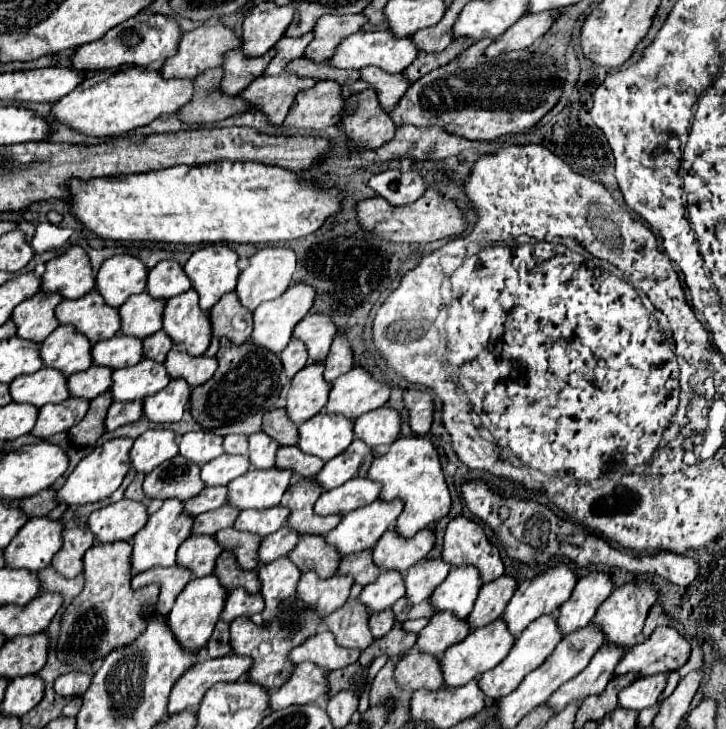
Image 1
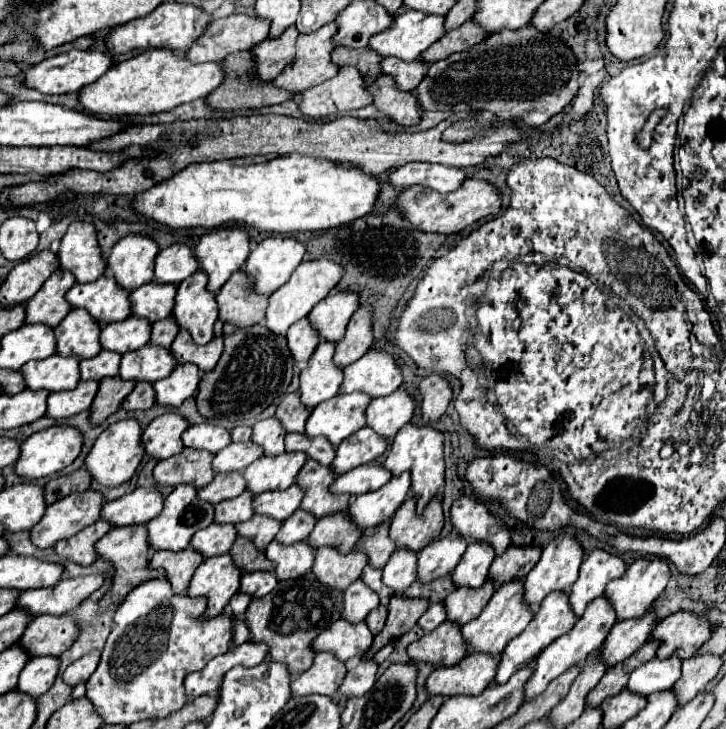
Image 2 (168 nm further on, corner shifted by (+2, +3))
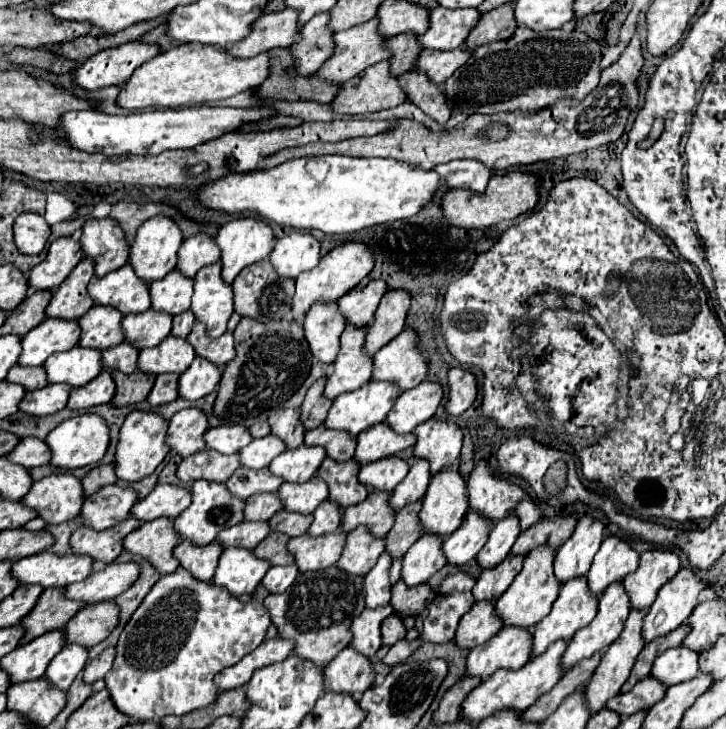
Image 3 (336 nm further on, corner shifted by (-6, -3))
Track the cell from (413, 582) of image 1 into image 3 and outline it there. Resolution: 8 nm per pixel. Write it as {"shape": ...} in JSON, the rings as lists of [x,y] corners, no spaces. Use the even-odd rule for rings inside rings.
{"shape":[[[470,511],[464,519],[464,525],[460,525],[442,543],[442,551],[446,555],[448,565],[462,567],[470,563],[478,555],[482,545],[488,541],[488,533],[490,525],[484,521],[484,517]]]}

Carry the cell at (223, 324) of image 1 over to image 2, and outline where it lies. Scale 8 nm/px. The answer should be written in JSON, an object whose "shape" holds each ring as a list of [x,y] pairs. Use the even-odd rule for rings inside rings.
{"shape":[[[244,267],[224,283],[224,287],[216,293],[216,301],[220,305],[220,319],[224,323],[236,323],[238,327],[252,327],[260,323],[268,307],[268,295],[252,291],[252,281]]]}

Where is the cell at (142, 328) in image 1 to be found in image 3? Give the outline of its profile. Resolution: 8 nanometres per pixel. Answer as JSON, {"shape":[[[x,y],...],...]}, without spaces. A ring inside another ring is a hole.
{"shape":[[[178,271],[168,273],[168,277],[154,281],[150,285],[150,299],[154,311],[164,311],[168,315],[178,315],[190,309],[192,279],[182,277]]]}

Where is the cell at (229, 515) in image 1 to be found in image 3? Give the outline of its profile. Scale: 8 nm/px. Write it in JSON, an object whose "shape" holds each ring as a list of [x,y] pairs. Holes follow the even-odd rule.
{"shape":[[[258,493],[244,501],[244,519],[246,521],[268,521],[280,509],[282,509],[282,503],[276,493]]]}

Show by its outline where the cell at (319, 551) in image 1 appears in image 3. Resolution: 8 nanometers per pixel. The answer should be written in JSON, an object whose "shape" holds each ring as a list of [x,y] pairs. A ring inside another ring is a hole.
{"shape":[[[370,491],[366,501],[344,509],[340,531],[350,533],[352,529],[366,525],[374,537],[384,537],[394,525],[394,511],[388,507],[388,495],[390,493]]]}

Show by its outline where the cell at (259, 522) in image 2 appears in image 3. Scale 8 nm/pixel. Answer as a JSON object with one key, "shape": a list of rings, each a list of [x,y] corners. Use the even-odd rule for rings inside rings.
{"shape":[[[280,511],[270,519],[270,531],[284,533],[288,537],[296,537],[296,535],[304,535],[310,523],[312,523],[312,515]]]}

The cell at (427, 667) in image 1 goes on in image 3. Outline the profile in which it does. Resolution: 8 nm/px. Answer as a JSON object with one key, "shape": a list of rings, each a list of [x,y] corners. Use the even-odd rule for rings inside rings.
{"shape":[[[480,601],[460,619],[454,643],[460,649],[474,649],[492,639],[498,629],[502,629],[502,625],[494,613],[494,601]]]}

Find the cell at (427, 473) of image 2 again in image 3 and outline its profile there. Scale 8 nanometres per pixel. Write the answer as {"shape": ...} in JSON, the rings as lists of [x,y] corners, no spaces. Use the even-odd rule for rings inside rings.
{"shape":[[[428,419],[414,429],[416,459],[426,459],[430,463],[430,475],[440,473],[444,467],[458,463],[462,447],[462,431],[454,423]]]}

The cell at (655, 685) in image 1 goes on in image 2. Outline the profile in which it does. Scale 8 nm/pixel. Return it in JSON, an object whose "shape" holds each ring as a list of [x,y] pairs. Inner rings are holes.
{"shape":[[[672,655],[668,659],[654,657],[632,671],[626,687],[634,693],[640,693],[642,697],[648,697],[656,691],[670,689],[682,675],[680,665],[682,665],[682,661],[676,655]]]}

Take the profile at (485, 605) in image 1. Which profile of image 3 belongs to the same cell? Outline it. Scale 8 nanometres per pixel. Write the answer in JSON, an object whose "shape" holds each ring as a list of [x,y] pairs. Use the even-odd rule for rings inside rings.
{"shape":[[[554,517],[554,519],[540,519],[528,531],[520,533],[510,555],[528,555],[528,551],[536,547],[552,547],[558,549],[564,545],[570,535],[574,533],[576,521],[572,517]]]}

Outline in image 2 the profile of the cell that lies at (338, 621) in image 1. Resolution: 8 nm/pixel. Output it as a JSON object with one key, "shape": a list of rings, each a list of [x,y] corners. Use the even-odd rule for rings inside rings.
{"shape":[[[356,579],[348,591],[344,593],[344,611],[342,619],[348,621],[364,621],[364,617],[380,603],[378,593],[374,593],[362,579]]]}

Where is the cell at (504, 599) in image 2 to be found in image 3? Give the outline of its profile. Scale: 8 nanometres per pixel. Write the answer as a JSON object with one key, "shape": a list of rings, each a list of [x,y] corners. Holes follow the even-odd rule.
{"shape":[[[534,549],[528,553],[522,571],[516,575],[516,579],[504,591],[504,595],[496,601],[496,615],[500,617],[504,627],[532,629],[536,623],[540,623],[540,619],[544,619],[550,613],[550,607],[558,597],[558,585],[560,585],[552,573],[554,553],[556,551],[552,549]]]}

